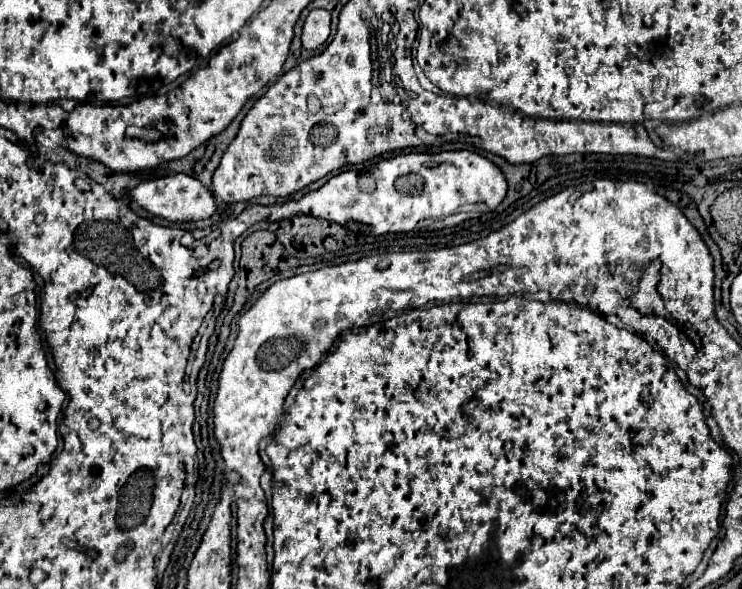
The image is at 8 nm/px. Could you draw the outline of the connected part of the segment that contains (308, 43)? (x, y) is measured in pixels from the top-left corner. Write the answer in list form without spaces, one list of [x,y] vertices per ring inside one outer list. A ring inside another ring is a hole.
[[[312,9],[306,17],[304,31],[302,31],[302,47],[304,49],[318,49],[326,43],[330,35],[330,11],[326,9]]]

